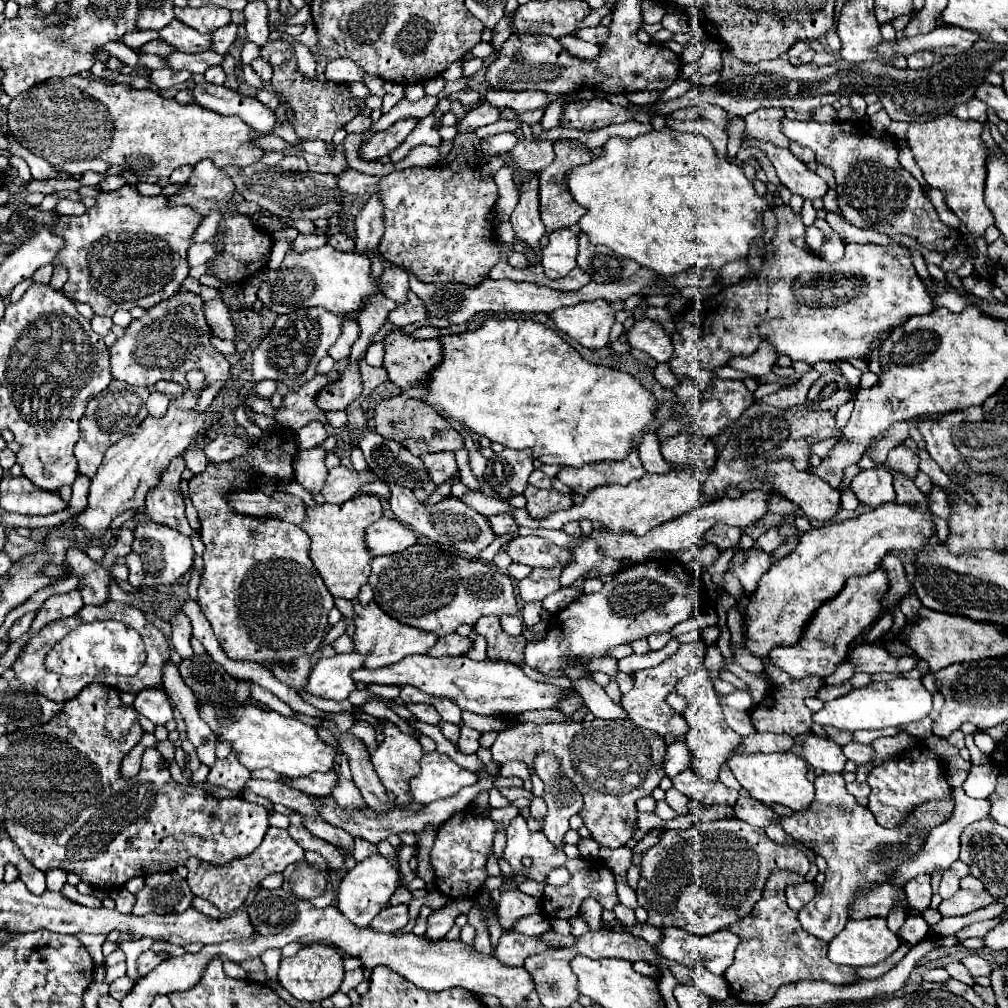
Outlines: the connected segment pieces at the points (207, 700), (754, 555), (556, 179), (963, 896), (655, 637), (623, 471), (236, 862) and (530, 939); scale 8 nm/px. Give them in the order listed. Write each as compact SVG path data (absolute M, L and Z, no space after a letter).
M208 654L194 656L194 660L182 660L178 666L180 674L202 702L200 718L208 722L218 740L232 742L240 764L248 770L270 768L288 778L302 778L312 772L330 772L336 766L336 746L320 740L314 726L302 724L296 718L282 716L274 710L262 710L258 706L240 706L234 700L236 678L230 676L220 664L216 664Z
M752 546L748 550L736 552L734 558L730 560L730 570L742 582L742 586L744 586L744 590L748 594L756 590L758 580L770 568L770 564L772 564L770 558L772 558L772 554L768 554L764 550L758 550L756 546Z
M562 140L562 142L556 142L556 144L554 144L554 152L556 152L554 162L552 162L548 168L544 168L544 170L540 172L540 214L542 214L542 222L544 222L544 226L546 226L546 236L542 238L542 246L548 244L548 236L550 236L554 230L574 226L574 224L586 214L584 208L572 198L572 194L570 194L570 190L568 190L568 182L566 182L566 180L568 180L568 172L570 172L572 168L584 166L584 164L588 164L588 162L592 160L584 150L580 150L580 148L576 148L576 146L580 146L580 142L576 142L576 140Z
M958 890L952 898L942 900L942 904L938 906L942 916L960 916L960 914L970 914L978 908L984 908L988 904L994 904L998 898L988 894L986 890L980 894L974 894L970 890Z
M658 632L658 634L650 634L650 636L648 636L648 642L650 642L650 648L652 648L652 650L664 648L670 640L672 640L672 634L670 634L670 632Z
M632 450L626 460L620 462L596 462L582 468L564 466L558 472L558 480L566 484L576 494L586 494L588 490L604 484L630 484L646 474L638 450Z
M270 828L266 832L262 844L258 846L258 850L254 850L252 854L248 854L244 858L234 858L232 862L228 862L224 866L212 866L200 858L190 858L186 862L186 868L188 868L186 880L196 896L212 902L222 914L230 914L232 910L242 906L246 896L254 888L258 888L262 878L266 878L272 872L284 872L284 868L288 864L296 864L302 860L304 860L304 850L290 838L290 834L280 828Z
M504 932L498 946L496 946L496 958L506 966L524 966L526 958L532 954L540 954L548 948L560 948L552 946L542 940L542 936L524 936L516 932Z

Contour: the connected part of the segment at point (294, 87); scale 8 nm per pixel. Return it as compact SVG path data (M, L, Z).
M284 40L268 42L262 48L260 56L264 60L272 62L272 68L274 68L274 76L272 76L274 92L284 96L286 104L290 106L292 124L294 124L294 130L296 130L300 140L326 140L326 142L332 142L334 132L340 126L348 124L358 114L358 110L360 110L360 106L356 106L358 100L350 96L346 84L310 82L308 78L304 78L296 70L296 58L292 56L292 48L290 48L288 42L284 42Z

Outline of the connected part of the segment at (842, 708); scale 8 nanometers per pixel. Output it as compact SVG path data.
M896 678L890 682L872 682L864 688L856 688L846 696L824 702L824 708L812 716L812 720L820 726L830 724L840 730L856 732L856 730L876 730L886 726L902 726L908 722L918 722L926 718L932 710L932 692L928 692L922 680L912 678Z

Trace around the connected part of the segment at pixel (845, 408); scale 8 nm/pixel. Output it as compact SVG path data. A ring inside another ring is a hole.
M857 389L854 390L854 396L853 396L852 400L850 400L850 402L847 402L846 404L842 405L841 407L839 407L837 409L836 414L835 414L835 424L836 424L837 430L841 430L848 423L848 420L851 416L851 412L854 408L854 398L855 398L856 394L857 394Z

